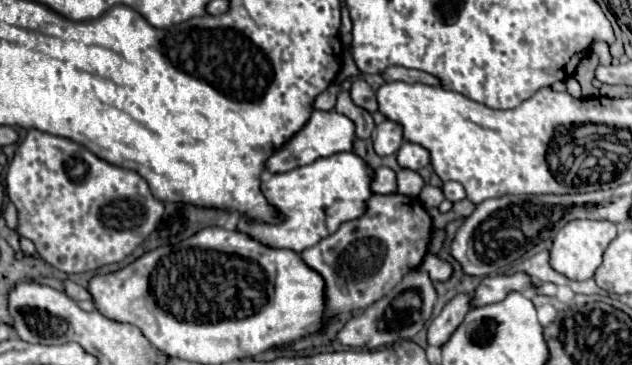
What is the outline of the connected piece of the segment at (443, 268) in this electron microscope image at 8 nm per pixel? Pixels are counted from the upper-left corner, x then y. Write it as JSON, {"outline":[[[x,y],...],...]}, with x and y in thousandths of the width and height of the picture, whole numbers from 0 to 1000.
{"outline":[[[676,696],[663,740],[676,745],[685,773],[707,773],[714,762],[714,751],[717,751],[717,729],[707,712],[701,712],[701,707],[688,701],[688,696]]]}

